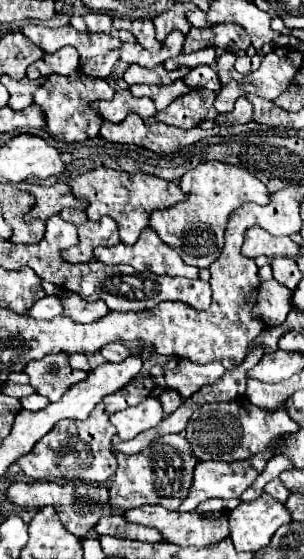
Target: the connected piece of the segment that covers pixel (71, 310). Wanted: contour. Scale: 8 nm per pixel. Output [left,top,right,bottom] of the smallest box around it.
[59,290,109,324]

